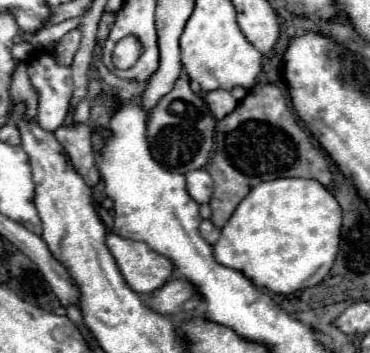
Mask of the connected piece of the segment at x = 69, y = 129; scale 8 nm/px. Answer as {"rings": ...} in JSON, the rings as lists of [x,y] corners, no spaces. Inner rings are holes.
{"rings":[[[84,123],[62,125],[54,131],[54,135],[64,145],[66,153],[70,155],[74,169],[84,177],[84,181],[90,187],[94,187],[100,181],[100,173],[96,169],[96,157],[92,153],[90,127]]]}

